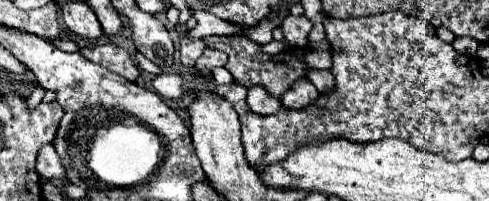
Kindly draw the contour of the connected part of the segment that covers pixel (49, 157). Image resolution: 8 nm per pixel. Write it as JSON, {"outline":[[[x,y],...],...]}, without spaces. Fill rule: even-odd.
{"outline":[[[52,144],[42,146],[42,150],[38,154],[38,160],[36,160],[36,170],[46,180],[52,180],[52,178],[62,180],[62,178],[66,178],[66,170],[64,170],[64,166],[62,166],[62,162],[60,162],[60,158],[58,158]]]}

